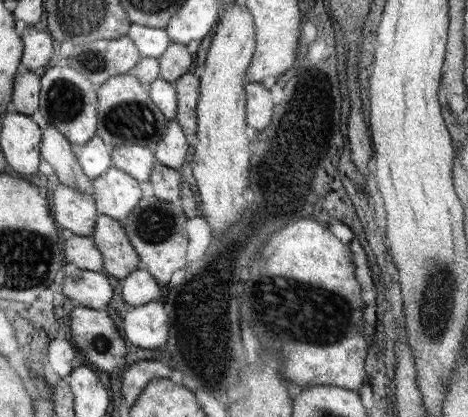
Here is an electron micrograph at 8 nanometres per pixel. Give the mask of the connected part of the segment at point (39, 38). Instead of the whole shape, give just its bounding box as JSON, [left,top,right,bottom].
[22,26,54,70]

